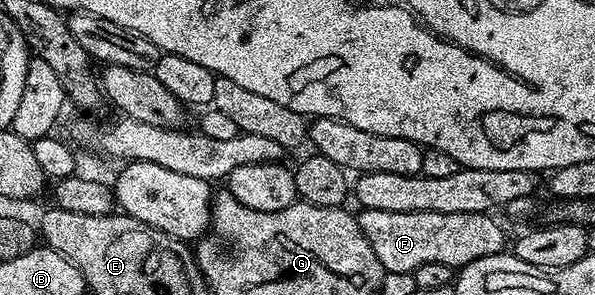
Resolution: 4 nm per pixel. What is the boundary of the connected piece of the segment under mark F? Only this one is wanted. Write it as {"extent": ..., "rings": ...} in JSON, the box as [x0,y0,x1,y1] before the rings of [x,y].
{"extent":[357,208,507,274],"rings":[[[381,208],[372,210],[360,209],[357,214],[361,224],[361,232],[365,232],[365,240],[377,252],[377,260],[381,260],[386,272],[405,272],[410,274],[421,264],[445,264],[452,268],[462,268],[473,260],[481,260],[485,256],[504,253],[507,238],[499,227],[498,217],[477,212],[381,212]]]}

